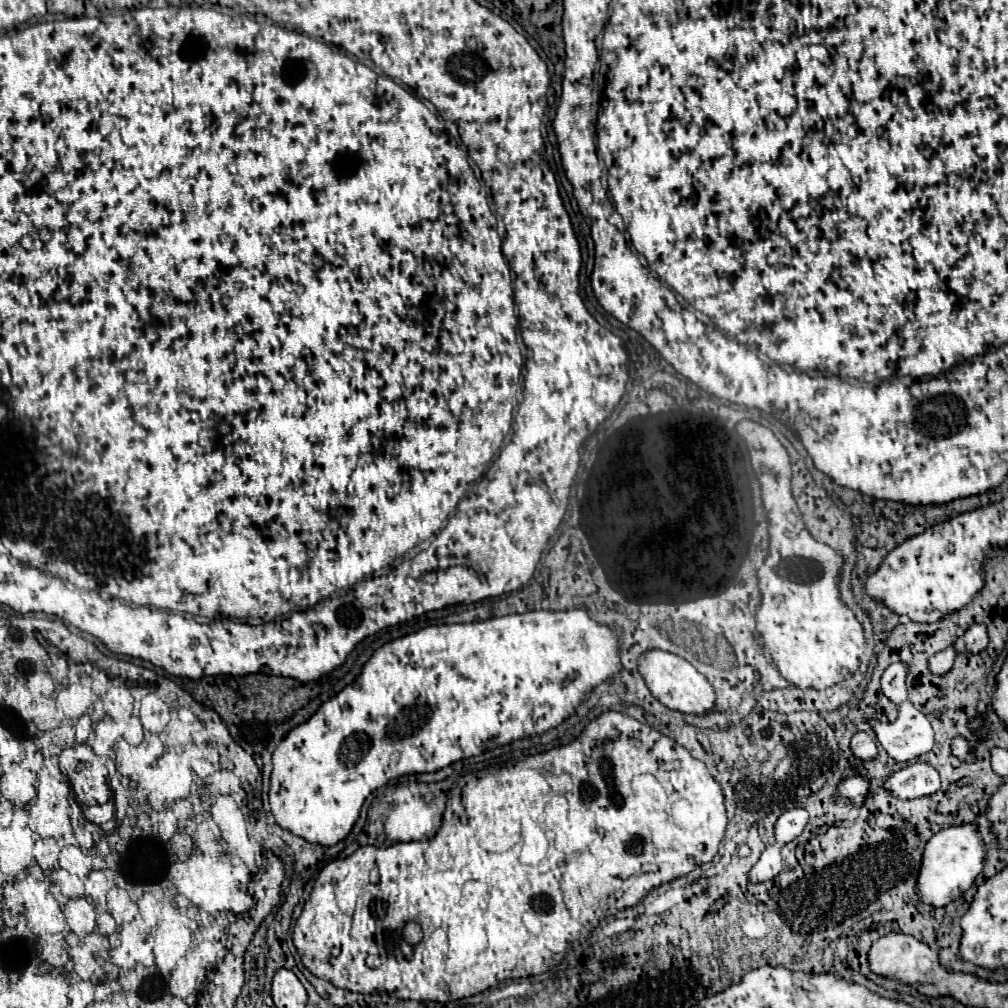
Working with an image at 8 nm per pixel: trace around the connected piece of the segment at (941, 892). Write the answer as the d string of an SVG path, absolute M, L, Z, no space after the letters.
M961 824L937 832L923 850L923 860L915 884L919 902L929 904L933 908L943 908L957 900L973 884L975 876L983 870L983 858L985 848L983 842L977 838L973 824Z

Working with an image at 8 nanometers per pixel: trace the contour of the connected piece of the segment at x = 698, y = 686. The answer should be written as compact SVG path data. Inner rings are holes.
M647 650L639 656L639 674L643 676L651 694L671 710L685 714L705 714L715 704L715 692L711 684L701 676L685 658L665 652L665 650Z

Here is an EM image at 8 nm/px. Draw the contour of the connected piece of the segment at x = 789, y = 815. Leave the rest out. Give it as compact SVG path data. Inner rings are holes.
M793 808L787 810L775 824L775 838L777 844L787 844L791 842L795 836L799 836L803 832L803 826L807 822L807 812L803 808Z

